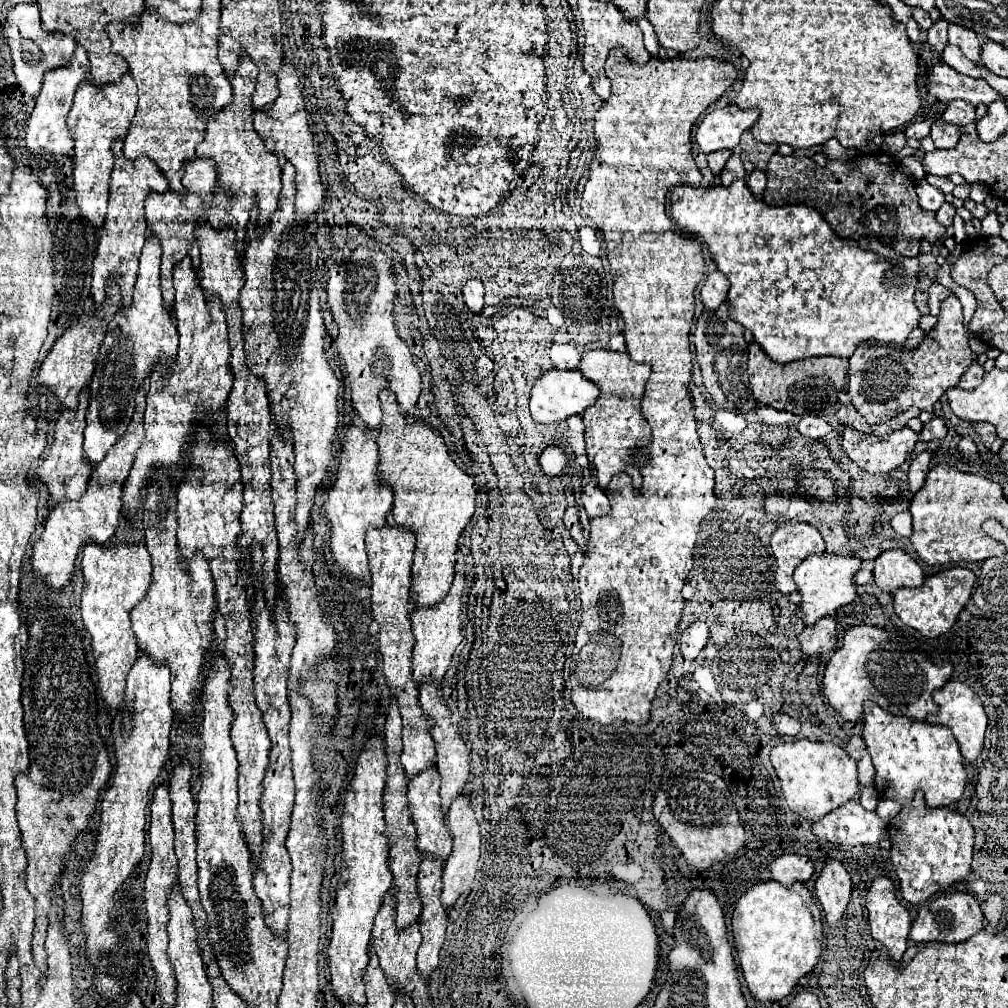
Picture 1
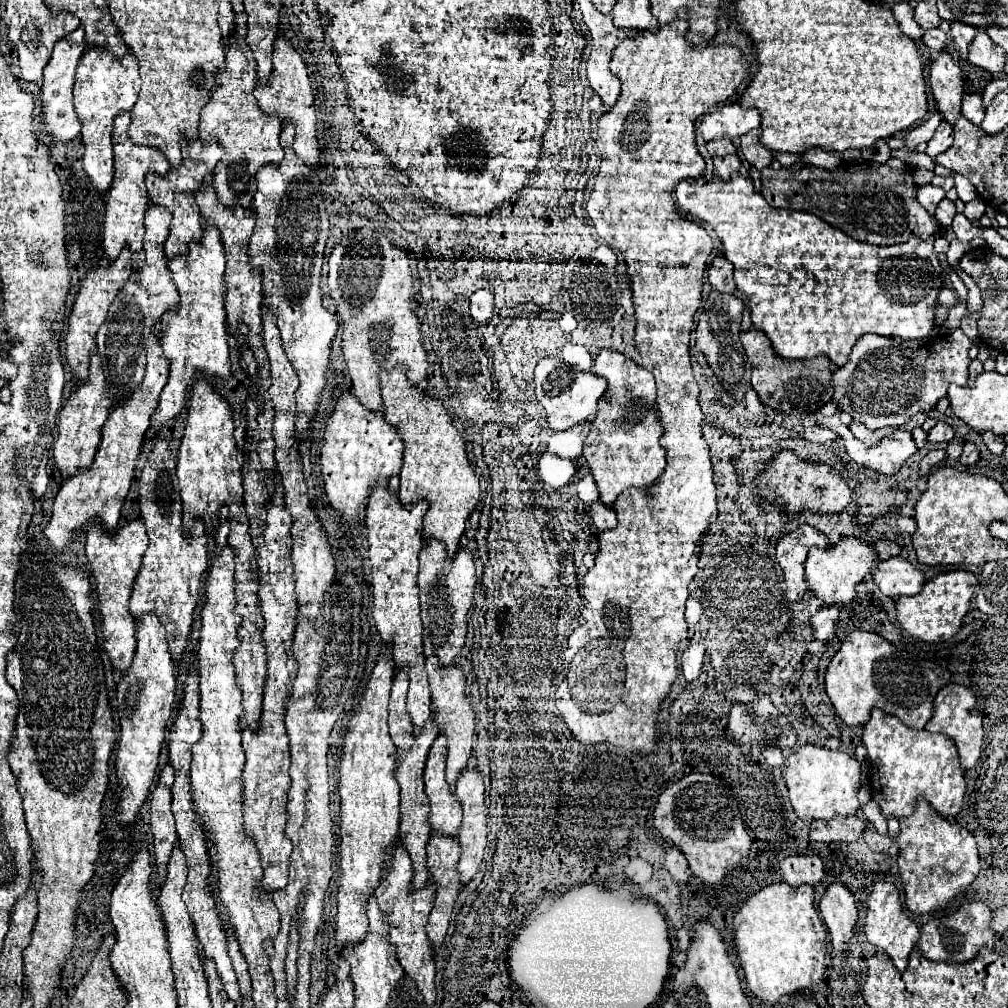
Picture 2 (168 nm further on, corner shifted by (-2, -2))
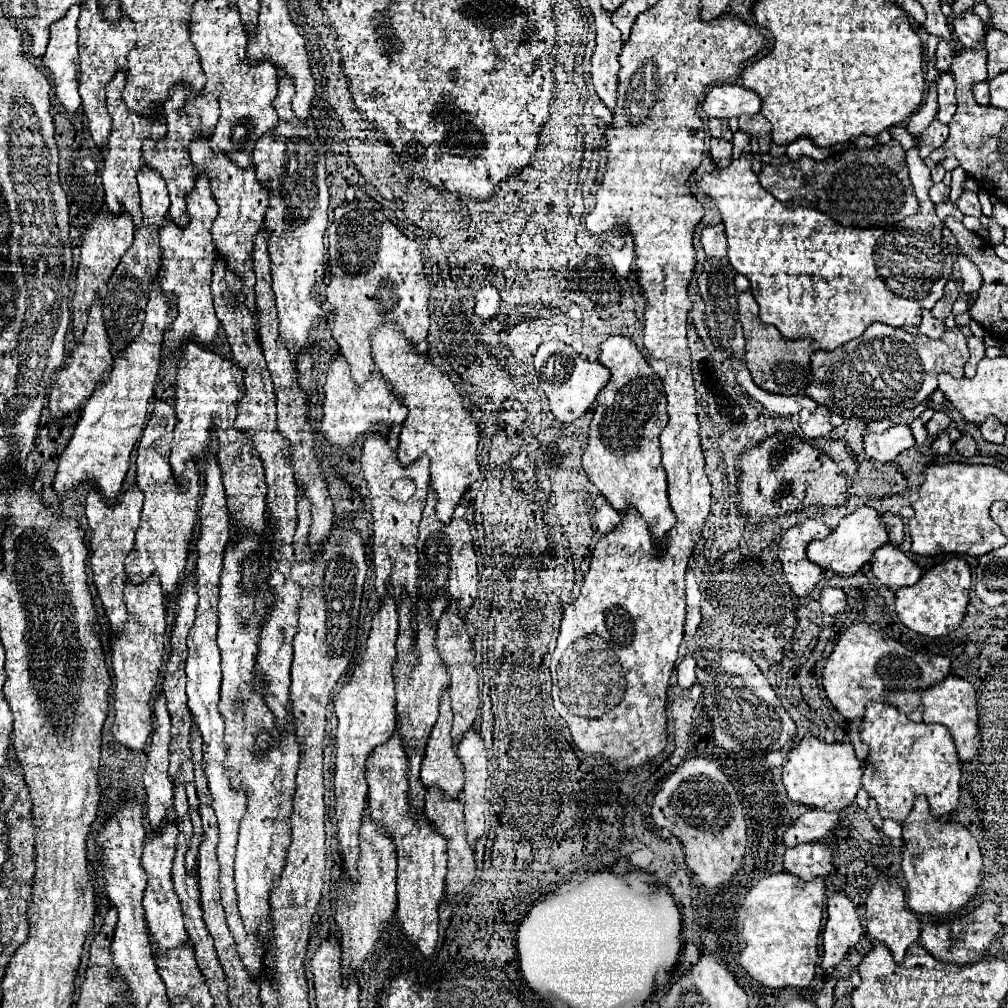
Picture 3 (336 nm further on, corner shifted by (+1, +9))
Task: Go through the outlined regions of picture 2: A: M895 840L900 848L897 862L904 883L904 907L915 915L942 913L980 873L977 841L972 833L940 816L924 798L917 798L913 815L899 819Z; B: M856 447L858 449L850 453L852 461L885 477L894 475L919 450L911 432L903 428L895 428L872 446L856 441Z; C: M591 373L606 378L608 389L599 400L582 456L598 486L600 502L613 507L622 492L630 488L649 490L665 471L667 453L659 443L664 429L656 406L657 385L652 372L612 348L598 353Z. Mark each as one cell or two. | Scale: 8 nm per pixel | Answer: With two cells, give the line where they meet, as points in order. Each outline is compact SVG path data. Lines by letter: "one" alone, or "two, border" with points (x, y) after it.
A: one
B: one
C: one

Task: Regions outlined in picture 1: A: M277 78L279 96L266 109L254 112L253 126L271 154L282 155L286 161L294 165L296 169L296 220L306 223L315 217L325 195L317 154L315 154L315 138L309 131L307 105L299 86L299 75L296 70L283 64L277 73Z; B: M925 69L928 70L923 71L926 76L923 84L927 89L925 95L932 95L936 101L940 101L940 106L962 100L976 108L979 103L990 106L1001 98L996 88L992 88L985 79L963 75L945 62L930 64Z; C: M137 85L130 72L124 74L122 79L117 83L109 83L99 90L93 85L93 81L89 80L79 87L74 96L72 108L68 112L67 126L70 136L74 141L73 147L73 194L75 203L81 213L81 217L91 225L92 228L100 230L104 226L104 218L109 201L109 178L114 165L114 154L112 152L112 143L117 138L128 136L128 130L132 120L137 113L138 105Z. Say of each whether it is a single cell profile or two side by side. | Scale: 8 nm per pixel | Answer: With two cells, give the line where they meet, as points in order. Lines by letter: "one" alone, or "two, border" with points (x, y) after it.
A: one
B: one
C: one

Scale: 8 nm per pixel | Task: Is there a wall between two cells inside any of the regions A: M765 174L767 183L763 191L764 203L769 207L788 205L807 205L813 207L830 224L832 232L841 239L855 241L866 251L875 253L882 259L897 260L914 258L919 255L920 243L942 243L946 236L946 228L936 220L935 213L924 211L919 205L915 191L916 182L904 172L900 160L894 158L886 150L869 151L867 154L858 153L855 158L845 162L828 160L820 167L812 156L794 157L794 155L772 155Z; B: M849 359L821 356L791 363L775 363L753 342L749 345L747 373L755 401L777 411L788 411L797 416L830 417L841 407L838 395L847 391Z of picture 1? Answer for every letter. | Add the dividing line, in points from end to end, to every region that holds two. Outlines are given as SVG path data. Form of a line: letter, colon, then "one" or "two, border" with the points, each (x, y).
A: one
B: one

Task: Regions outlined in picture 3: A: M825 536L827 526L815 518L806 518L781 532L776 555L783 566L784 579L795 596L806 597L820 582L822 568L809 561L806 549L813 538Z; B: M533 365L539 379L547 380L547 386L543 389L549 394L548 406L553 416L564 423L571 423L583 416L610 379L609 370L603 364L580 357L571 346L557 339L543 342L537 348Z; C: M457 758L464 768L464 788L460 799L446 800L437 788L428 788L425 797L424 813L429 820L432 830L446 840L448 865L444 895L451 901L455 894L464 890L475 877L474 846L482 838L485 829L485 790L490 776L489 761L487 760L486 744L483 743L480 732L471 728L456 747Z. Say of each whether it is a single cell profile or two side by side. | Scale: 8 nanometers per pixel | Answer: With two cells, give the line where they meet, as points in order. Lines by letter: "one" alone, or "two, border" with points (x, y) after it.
A: one
B: one
C: two, border (460, 799), (463, 807), (465, 839), (473, 847)

